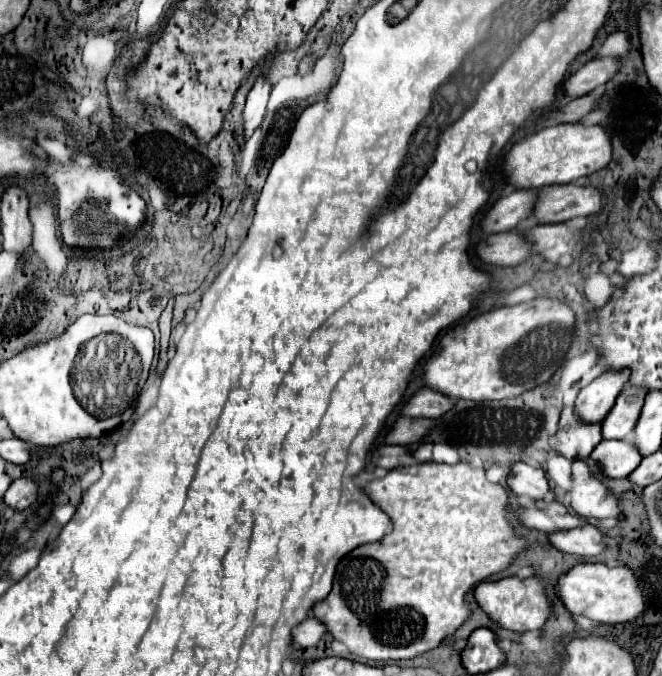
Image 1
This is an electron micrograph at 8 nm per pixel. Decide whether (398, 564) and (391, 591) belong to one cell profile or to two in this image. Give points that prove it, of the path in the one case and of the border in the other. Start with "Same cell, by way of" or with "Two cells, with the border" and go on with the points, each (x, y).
Same cell, by way of (395, 578)

